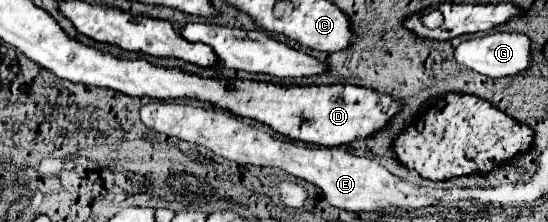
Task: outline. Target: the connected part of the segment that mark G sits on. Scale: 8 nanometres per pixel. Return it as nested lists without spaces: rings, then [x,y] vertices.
[[[490,33],[478,39],[464,41],[456,47],[454,57],[460,65],[486,77],[506,77],[522,73],[530,67],[530,39],[520,33]]]

